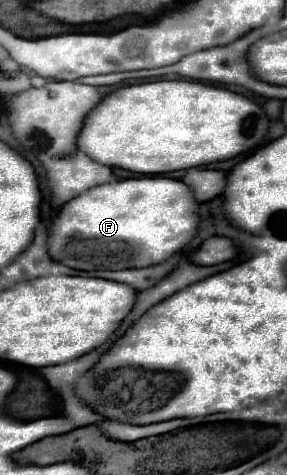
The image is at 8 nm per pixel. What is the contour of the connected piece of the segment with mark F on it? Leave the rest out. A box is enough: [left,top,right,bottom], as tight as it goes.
[47,178,197,270]

